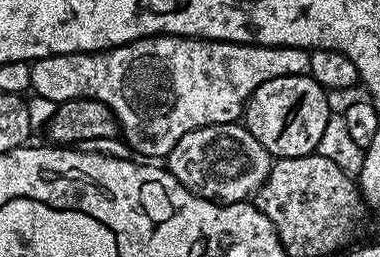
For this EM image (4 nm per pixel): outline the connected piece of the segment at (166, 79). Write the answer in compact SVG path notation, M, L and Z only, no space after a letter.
M147 35L143 40L125 42L119 48L40 56L31 64L31 92L49 98L56 106L73 98L97 98L113 110L122 139L132 153L140 152L143 158L166 158L185 134L214 124L236 123L247 107L247 99L261 82L282 76L302 76L309 66L309 55L302 48L266 48L260 44L233 44L193 36Z

